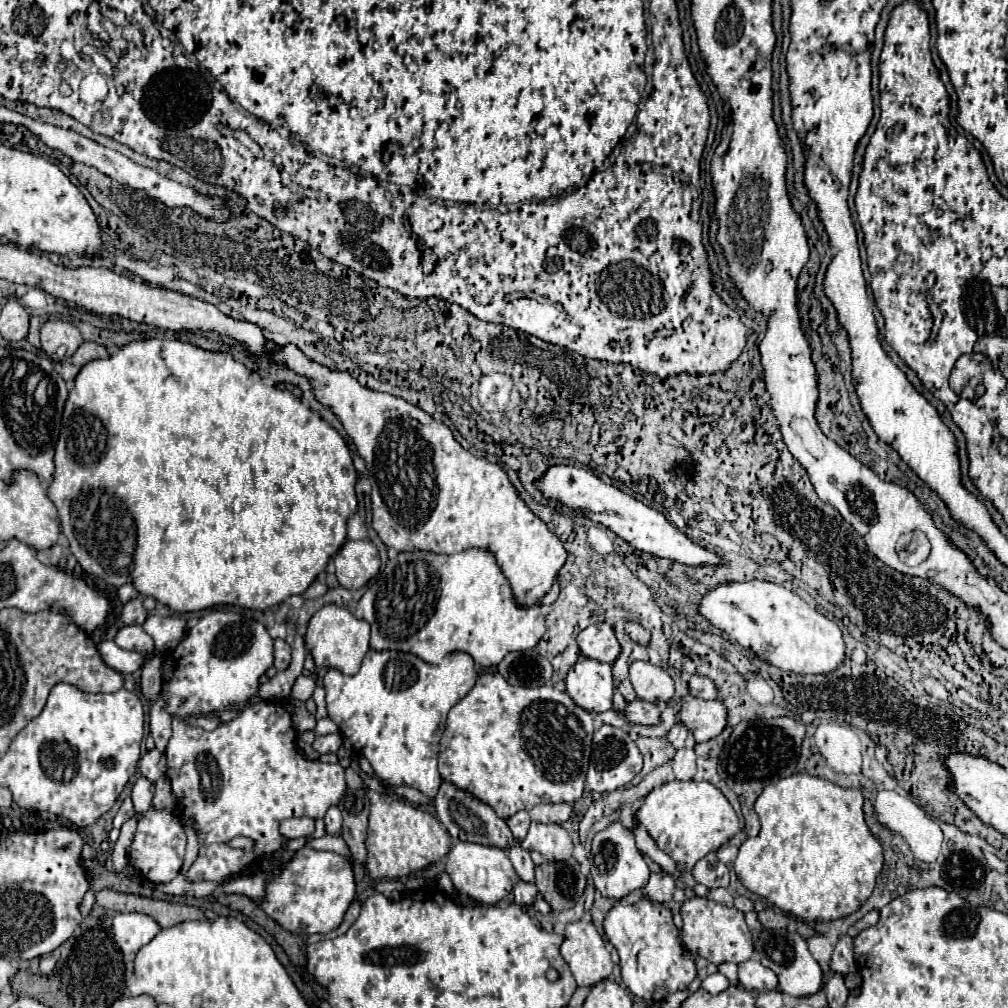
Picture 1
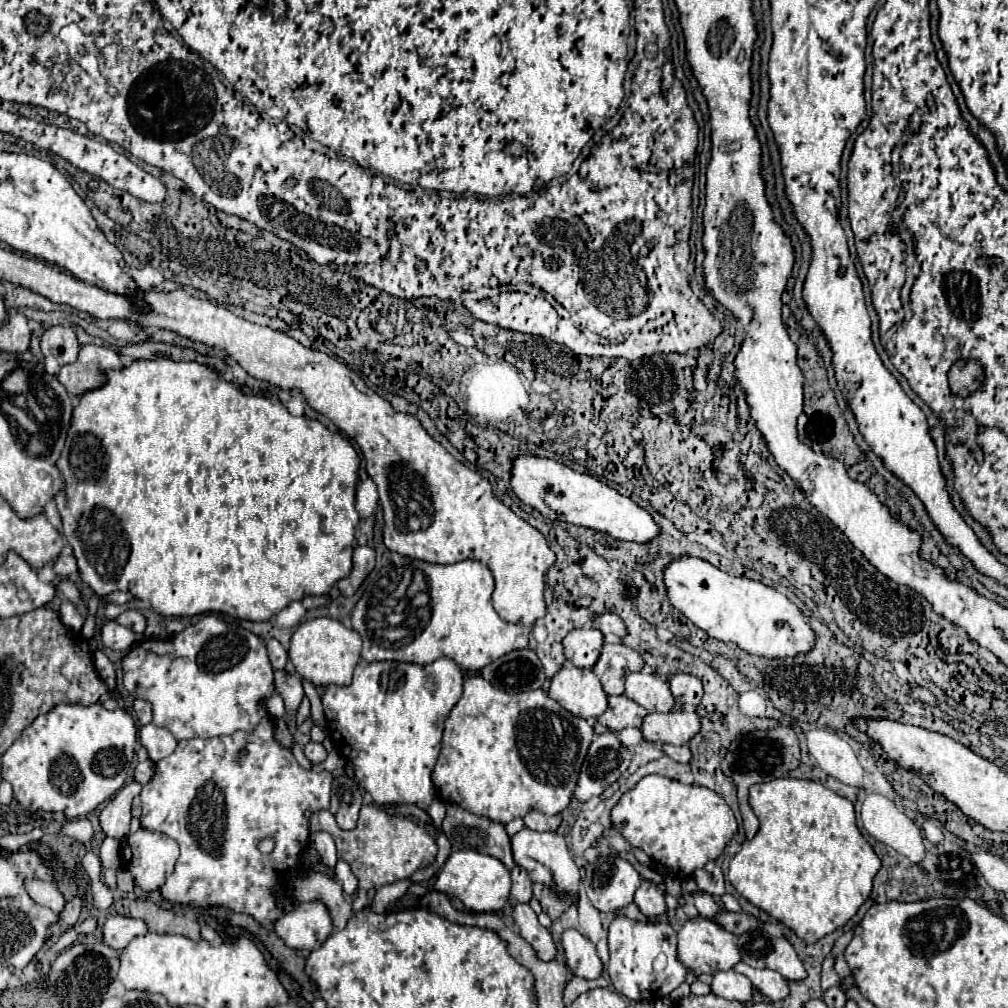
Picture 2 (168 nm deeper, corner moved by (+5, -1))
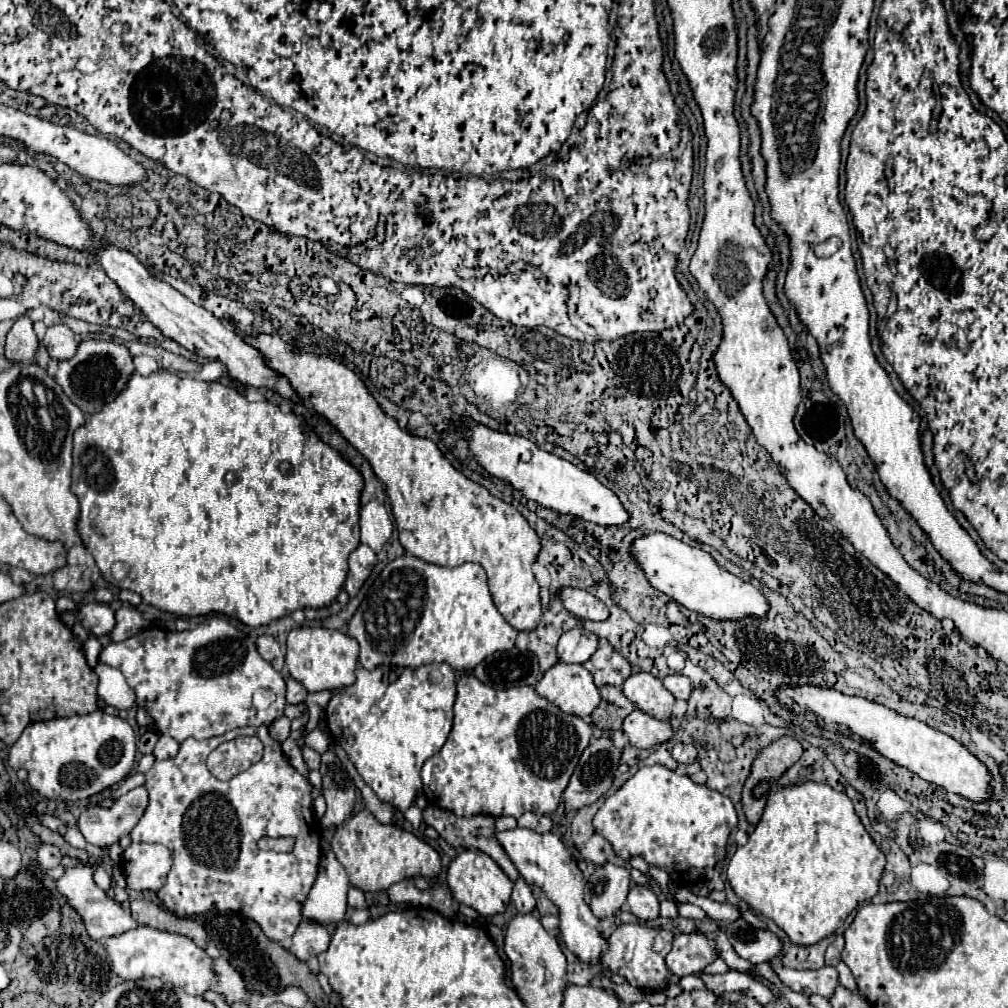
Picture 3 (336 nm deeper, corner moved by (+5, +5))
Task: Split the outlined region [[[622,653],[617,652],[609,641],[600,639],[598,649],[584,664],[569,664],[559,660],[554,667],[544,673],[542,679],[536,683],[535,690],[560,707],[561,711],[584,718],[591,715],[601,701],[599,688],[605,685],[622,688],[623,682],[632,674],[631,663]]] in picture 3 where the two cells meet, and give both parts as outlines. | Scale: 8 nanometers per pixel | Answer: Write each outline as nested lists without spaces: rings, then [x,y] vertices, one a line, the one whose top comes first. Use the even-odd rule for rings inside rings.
[[[600,639],[597,651],[584,663],[584,667],[591,672],[598,688],[605,685],[622,688],[625,679],[633,672],[629,662],[609,641]]]
[[[561,660],[544,673],[542,679],[536,683],[535,690],[541,697],[560,707],[561,711],[581,718],[591,715],[601,701],[599,688],[584,664],[569,664]]]

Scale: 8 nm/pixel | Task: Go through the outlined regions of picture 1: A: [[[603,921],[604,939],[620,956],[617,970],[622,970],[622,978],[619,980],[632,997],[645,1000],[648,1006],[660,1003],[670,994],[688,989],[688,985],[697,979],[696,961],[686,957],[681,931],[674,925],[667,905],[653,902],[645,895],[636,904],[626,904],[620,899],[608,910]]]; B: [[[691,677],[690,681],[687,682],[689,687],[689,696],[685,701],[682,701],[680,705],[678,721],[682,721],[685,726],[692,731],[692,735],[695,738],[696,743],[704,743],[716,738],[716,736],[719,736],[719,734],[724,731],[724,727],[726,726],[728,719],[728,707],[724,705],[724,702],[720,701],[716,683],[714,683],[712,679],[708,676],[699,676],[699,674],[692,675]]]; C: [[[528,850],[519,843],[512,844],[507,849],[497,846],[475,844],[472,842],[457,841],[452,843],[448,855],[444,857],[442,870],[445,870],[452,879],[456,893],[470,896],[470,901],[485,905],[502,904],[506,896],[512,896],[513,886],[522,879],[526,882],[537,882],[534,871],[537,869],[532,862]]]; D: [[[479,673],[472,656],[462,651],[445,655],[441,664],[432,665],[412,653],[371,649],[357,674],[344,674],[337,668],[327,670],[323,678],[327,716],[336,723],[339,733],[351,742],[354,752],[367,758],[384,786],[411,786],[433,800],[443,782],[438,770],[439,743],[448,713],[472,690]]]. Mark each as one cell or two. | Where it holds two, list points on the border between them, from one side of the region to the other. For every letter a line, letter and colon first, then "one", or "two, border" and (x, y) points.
A: one
B: two, border (689, 696), (702, 697), (704, 699), (718, 697)
C: two, border (507, 849), (509, 860), (519, 878)
D: one

